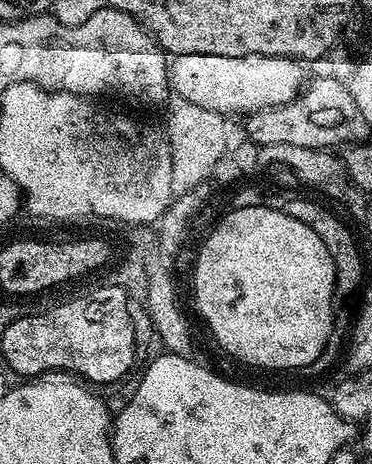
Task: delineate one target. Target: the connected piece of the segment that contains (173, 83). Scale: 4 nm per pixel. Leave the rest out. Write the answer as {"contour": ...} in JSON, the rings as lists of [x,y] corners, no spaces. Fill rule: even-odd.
{"contour":[[[177,54],[169,62],[169,86],[180,95],[182,101],[197,104],[201,108],[209,108],[209,112],[217,112],[224,116],[240,114],[246,116],[259,110],[268,110],[274,106],[284,106],[300,97],[308,81],[303,71],[304,63],[297,58],[274,58],[250,54],[249,56],[205,56],[204,54]]]}

